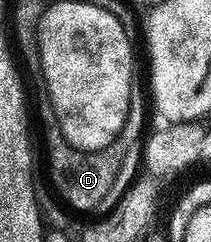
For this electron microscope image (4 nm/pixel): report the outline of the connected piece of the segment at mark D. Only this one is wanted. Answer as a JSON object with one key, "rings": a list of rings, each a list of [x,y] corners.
{"rings":[[[140,107],[130,112],[132,119],[126,117],[125,121],[128,131],[122,131],[124,135],[118,133],[116,140],[101,151],[80,151],[66,142],[64,135],[56,135],[56,131],[52,131],[52,147],[46,151],[48,171],[52,174],[51,186],[73,212],[89,211],[92,217],[106,215],[116,209],[132,187],[141,160],[136,155],[136,147],[144,150],[146,129],[140,125]]]}

